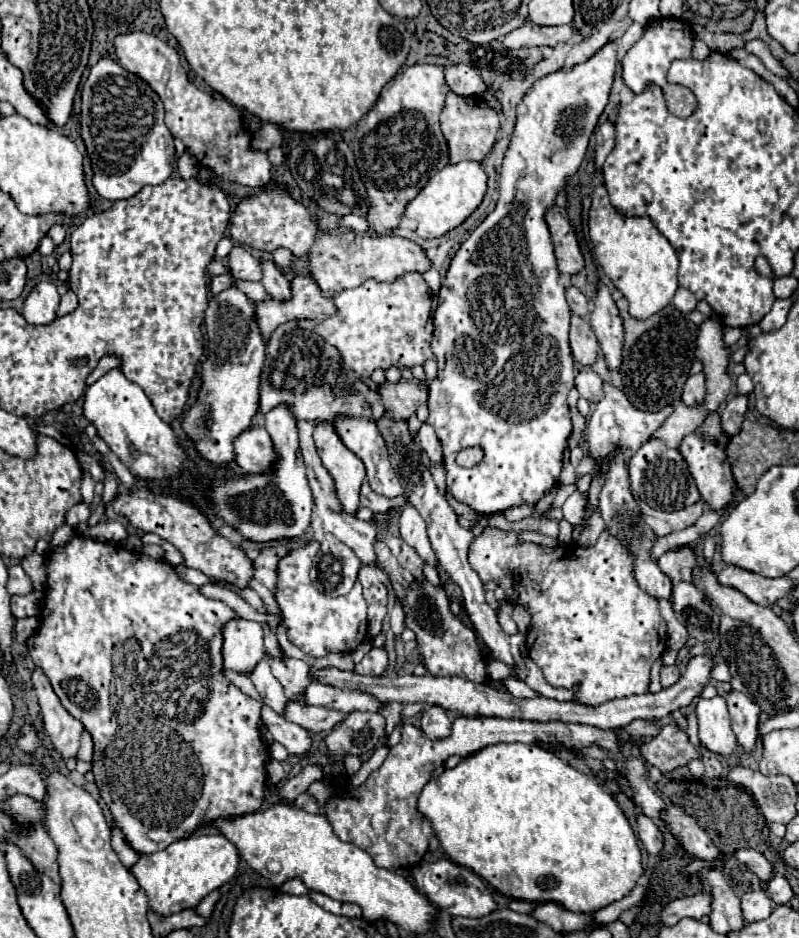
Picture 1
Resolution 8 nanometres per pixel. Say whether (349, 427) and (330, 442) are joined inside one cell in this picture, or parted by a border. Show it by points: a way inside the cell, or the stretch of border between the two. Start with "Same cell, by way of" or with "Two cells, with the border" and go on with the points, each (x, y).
Two cells, with the border (333, 423), (342, 442), (365, 464), (367, 472), (366, 481)

